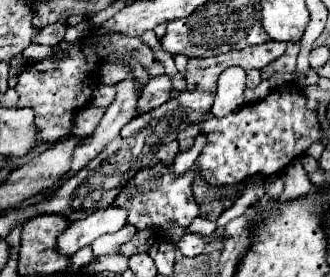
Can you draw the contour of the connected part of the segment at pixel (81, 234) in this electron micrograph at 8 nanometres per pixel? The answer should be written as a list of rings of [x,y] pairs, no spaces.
[[[109,206],[107,210],[95,210],[95,214],[79,222],[71,222],[69,230],[65,230],[57,238],[59,252],[73,256],[77,250],[81,250],[83,246],[89,246],[101,234],[117,232],[119,228],[125,226],[125,222],[127,222],[127,210],[121,206]]]

